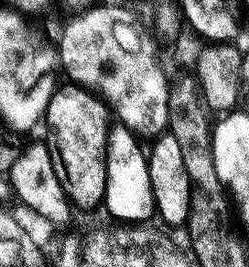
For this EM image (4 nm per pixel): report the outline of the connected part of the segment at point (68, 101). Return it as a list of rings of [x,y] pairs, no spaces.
[[[78,86],[58,87],[53,93],[51,102],[45,111],[44,127],[49,127],[49,153],[51,154],[51,166],[55,166],[55,175],[59,178],[59,186],[67,194],[70,205],[77,208],[102,207],[107,186],[107,166],[105,165],[105,147],[109,137],[111,113],[104,100],[100,96],[94,96],[92,91]]]

